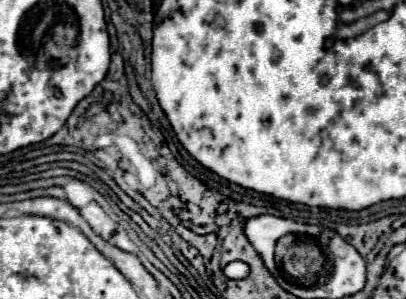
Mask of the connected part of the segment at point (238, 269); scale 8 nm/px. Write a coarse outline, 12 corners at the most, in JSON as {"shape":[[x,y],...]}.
{"shape":[[230,262],[224,268],[228,278],[246,278],[248,266],[244,262]]}

